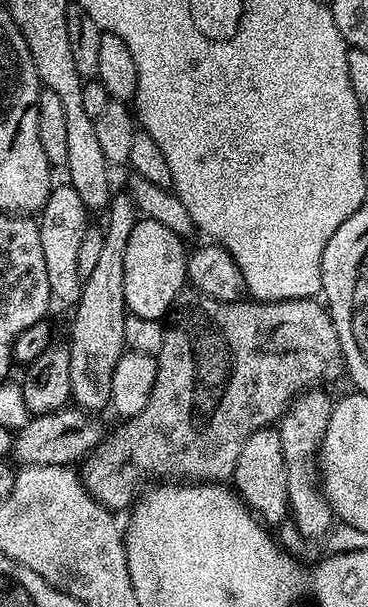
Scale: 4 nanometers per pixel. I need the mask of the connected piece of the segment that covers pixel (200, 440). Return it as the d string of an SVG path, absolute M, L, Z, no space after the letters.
M183 289L176 298L174 306L168 312L168 318L164 326L164 345L160 345L160 353L156 356L158 368L156 369L156 381L152 385L152 393L148 397L148 405L140 409L140 413L129 416L114 432L107 434L95 451L91 451L88 458L81 464L80 478L86 486L91 497L96 502L115 513L125 512L135 502L136 490L134 482L141 475L155 475L158 481L189 481L191 483L222 483L229 480L236 469L236 461L240 461L240 449L244 449L244 441L252 437L262 427L277 424L282 414L294 402L297 395L303 391L313 388L317 379L330 375L334 370L343 366L342 350L338 334L334 328L334 322L330 319L330 312L317 298L308 299L285 299L275 303L263 303L261 301L239 301L236 303L225 303L216 301L204 293L193 289Z

